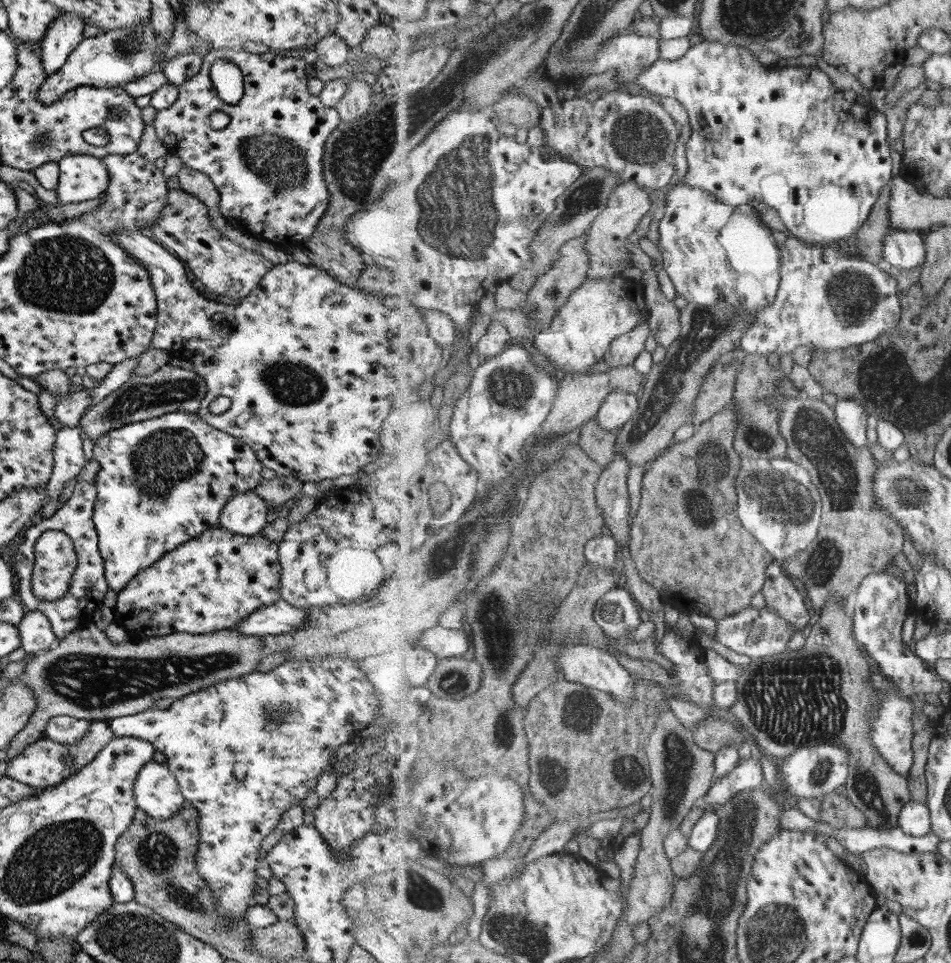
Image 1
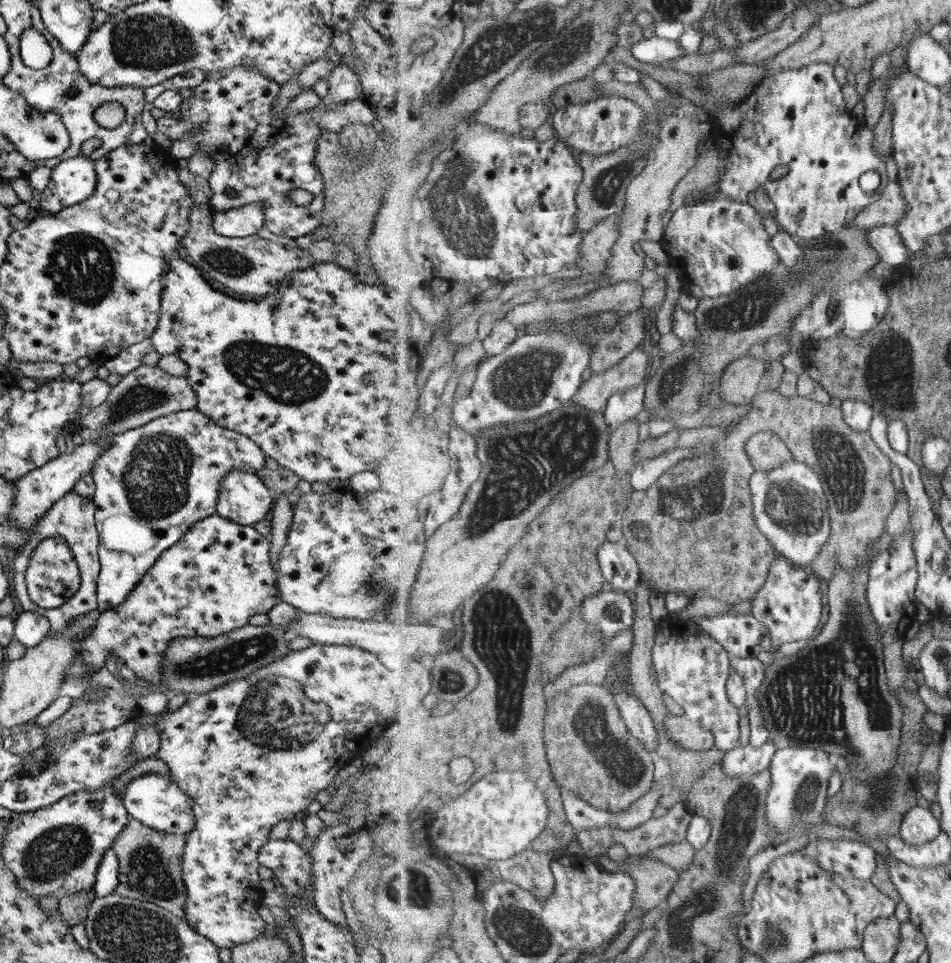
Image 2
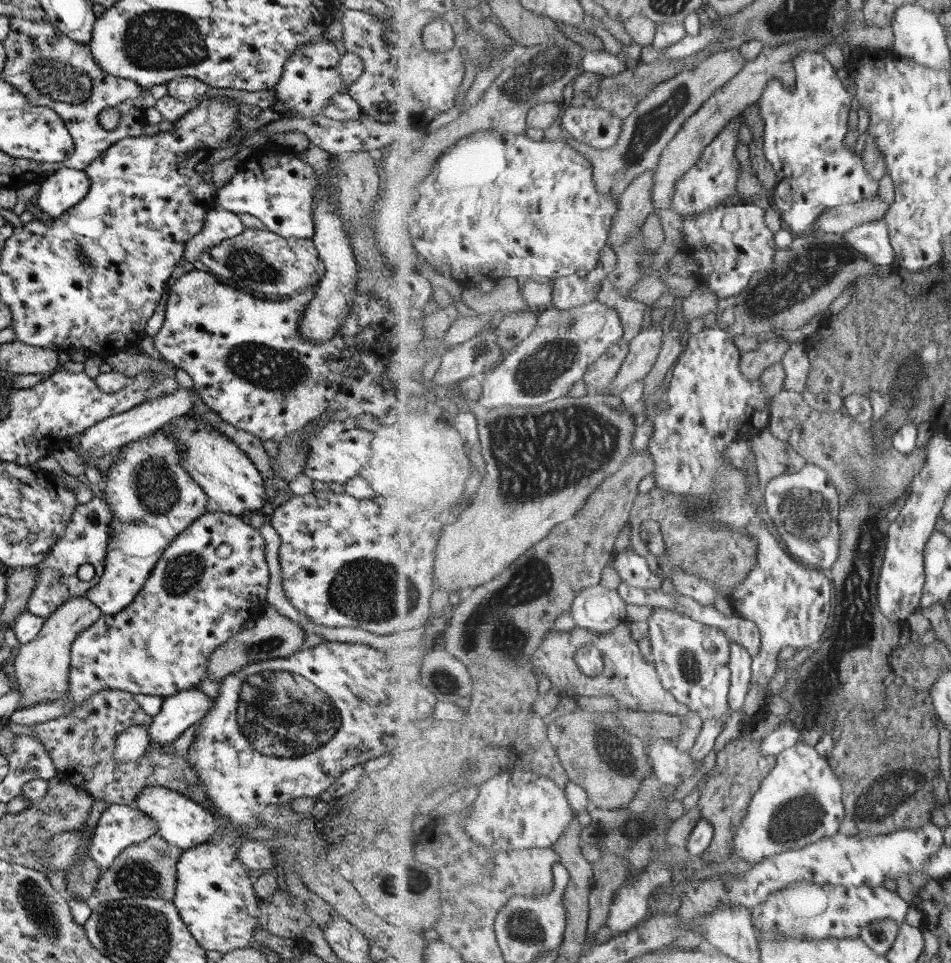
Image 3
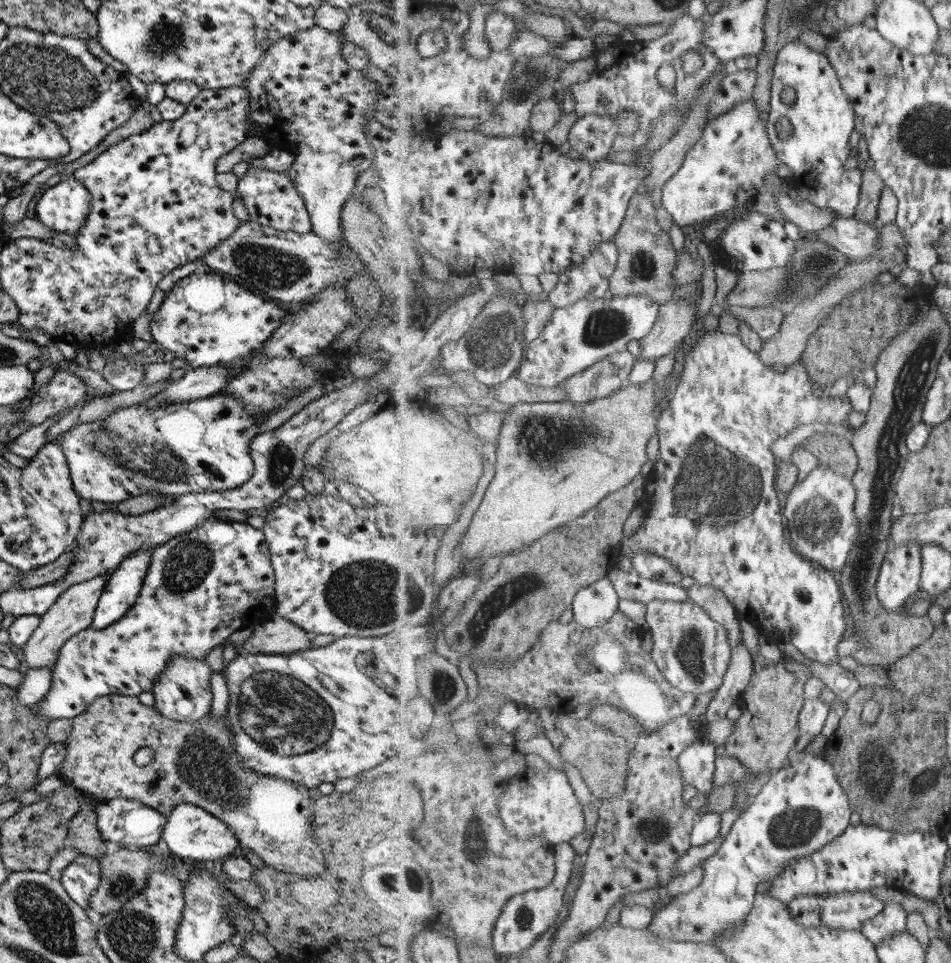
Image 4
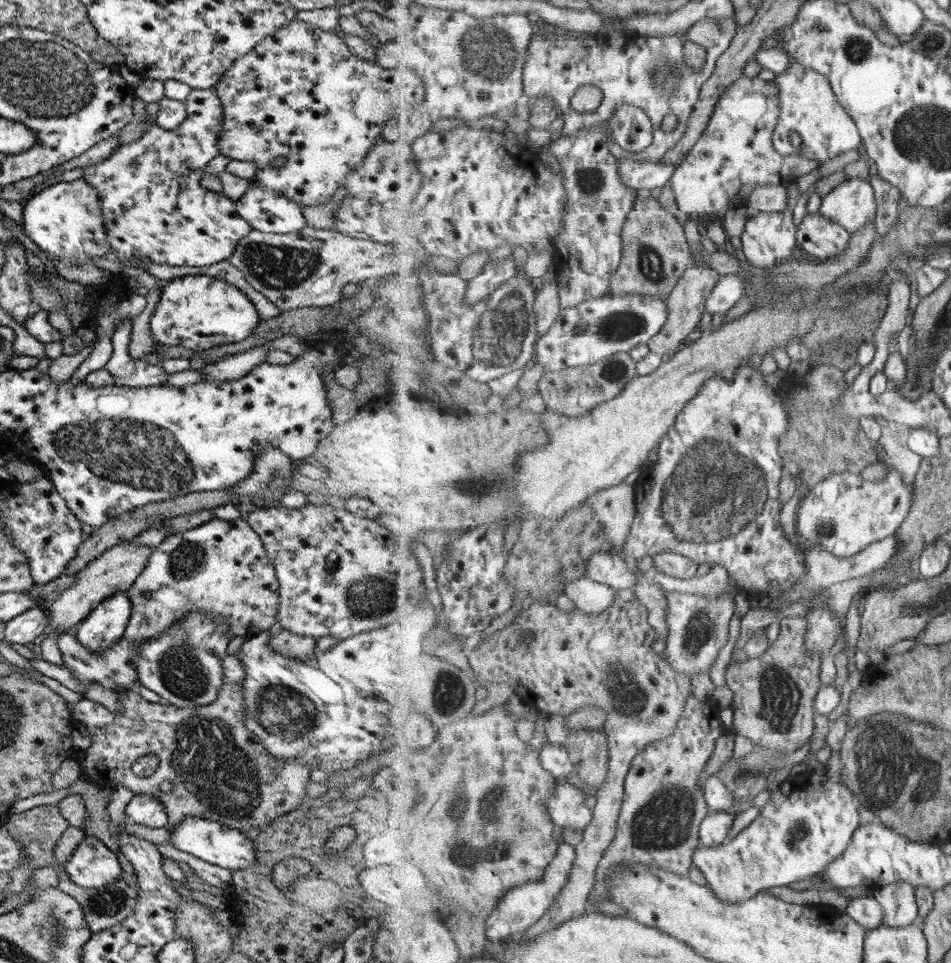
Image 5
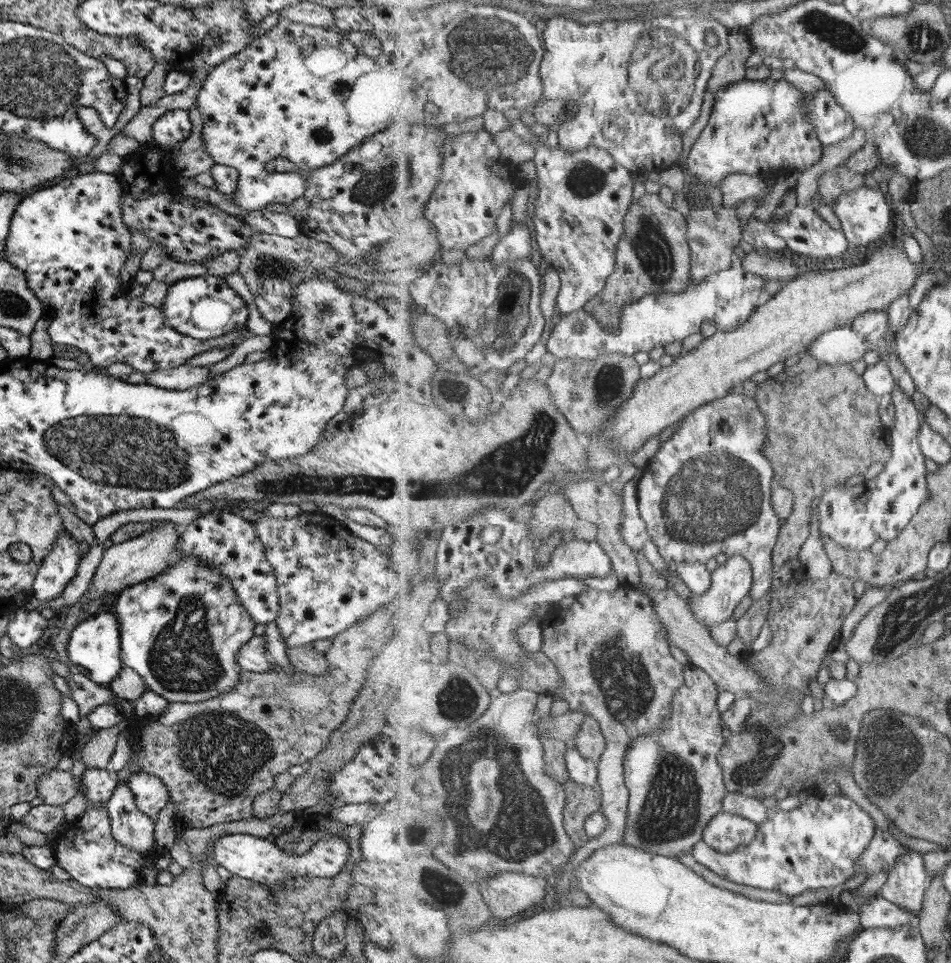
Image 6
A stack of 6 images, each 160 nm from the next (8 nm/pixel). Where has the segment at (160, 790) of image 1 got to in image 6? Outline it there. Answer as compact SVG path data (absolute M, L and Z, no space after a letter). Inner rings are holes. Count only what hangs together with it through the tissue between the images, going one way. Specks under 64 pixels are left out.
M227 834L217 837L211 845L213 862L231 875L250 880L257 884L277 884L297 877L333 877L339 874L346 865L349 849L347 841L339 835L317 841L307 852L295 856L283 852L269 839L249 836L249 834Z

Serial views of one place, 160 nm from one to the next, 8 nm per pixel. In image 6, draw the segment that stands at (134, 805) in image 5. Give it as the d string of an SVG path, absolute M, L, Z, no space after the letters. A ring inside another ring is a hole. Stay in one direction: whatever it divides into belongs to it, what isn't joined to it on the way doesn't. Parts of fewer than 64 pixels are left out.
M144 772L131 773L125 777L129 791L133 794L135 808L141 814L155 819L160 810L169 801L167 789L152 774Z

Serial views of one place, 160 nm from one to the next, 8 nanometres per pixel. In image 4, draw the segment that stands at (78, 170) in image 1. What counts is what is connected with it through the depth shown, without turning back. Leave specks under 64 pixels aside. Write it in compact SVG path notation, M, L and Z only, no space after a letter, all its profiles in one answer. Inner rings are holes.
M74 177L47 187L34 202L34 219L48 230L76 234L89 212L89 191Z

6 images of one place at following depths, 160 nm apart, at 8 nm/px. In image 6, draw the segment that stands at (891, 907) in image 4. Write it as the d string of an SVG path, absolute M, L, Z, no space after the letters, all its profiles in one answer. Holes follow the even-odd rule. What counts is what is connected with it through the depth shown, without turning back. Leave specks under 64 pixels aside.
M909 848L905 856L897 860L897 866L880 889L883 898L915 914L921 914L929 885L925 858L921 853Z

